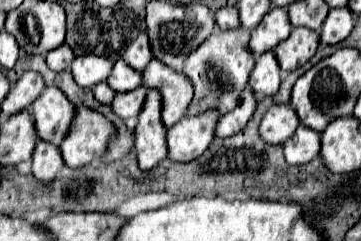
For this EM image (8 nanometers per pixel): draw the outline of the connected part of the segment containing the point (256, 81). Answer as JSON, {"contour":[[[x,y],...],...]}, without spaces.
{"contour":[[[267,51],[265,55],[257,57],[255,69],[247,85],[257,97],[271,97],[279,91],[279,63],[273,51]]]}

